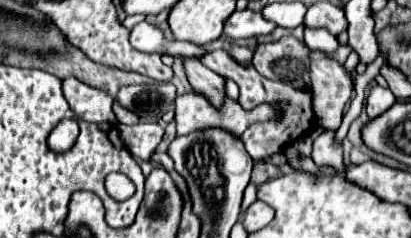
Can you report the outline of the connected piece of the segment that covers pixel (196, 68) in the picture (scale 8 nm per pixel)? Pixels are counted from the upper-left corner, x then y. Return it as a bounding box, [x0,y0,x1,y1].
[183,56,225,106]

